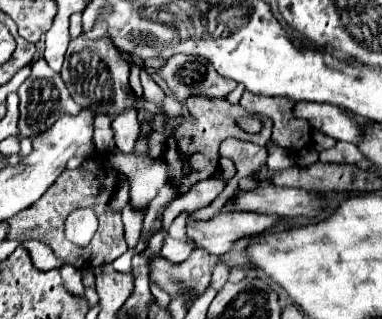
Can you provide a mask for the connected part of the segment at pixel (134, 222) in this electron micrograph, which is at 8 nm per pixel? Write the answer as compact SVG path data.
M129 206L123 208L121 216L123 216L123 224L125 224L125 240L127 240L129 246L135 246L137 238L139 238L141 224L143 224L143 216L139 216L137 212L133 212Z

